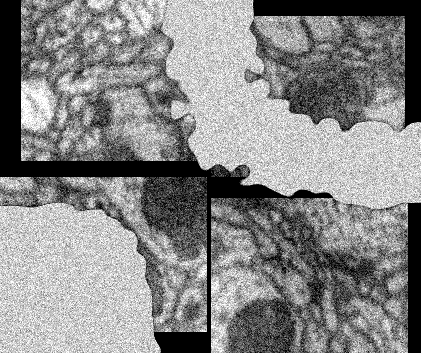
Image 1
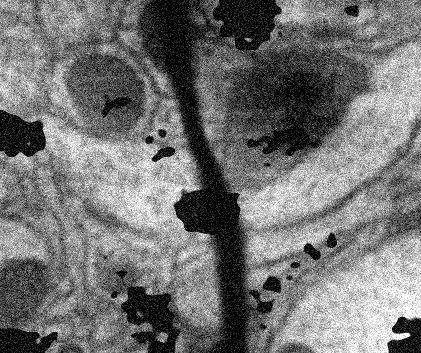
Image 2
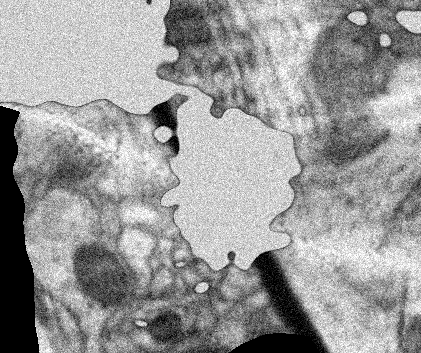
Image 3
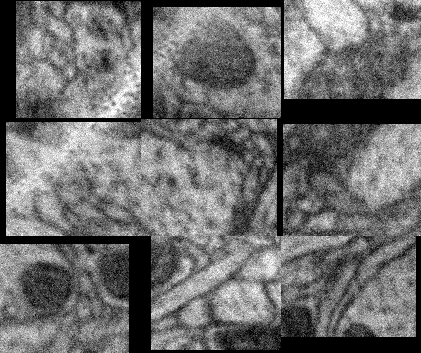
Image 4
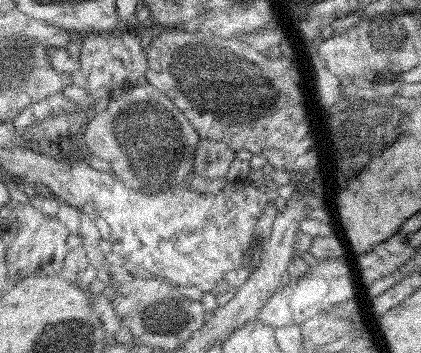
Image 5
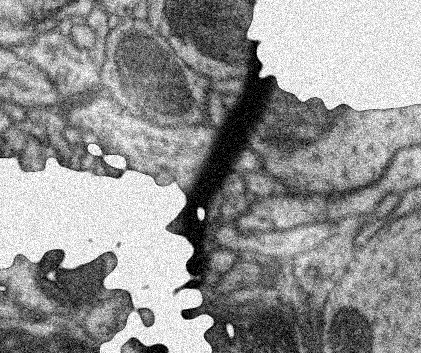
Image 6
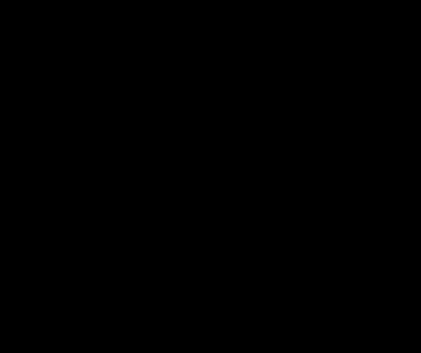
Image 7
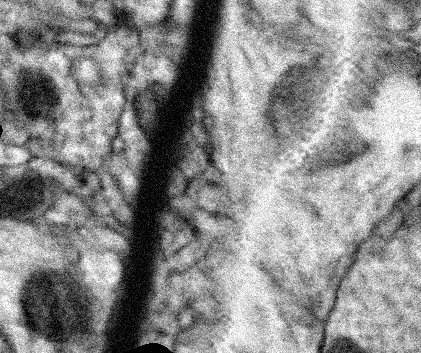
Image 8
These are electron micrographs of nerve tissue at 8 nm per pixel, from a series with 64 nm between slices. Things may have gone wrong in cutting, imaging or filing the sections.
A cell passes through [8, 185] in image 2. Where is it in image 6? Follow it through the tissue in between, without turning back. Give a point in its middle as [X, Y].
[34, 165]

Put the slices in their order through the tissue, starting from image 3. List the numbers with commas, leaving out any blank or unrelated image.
3, 8, 1, 6, 2, 5, 4

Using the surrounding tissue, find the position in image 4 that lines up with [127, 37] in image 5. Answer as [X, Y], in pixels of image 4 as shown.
[113, 9]

